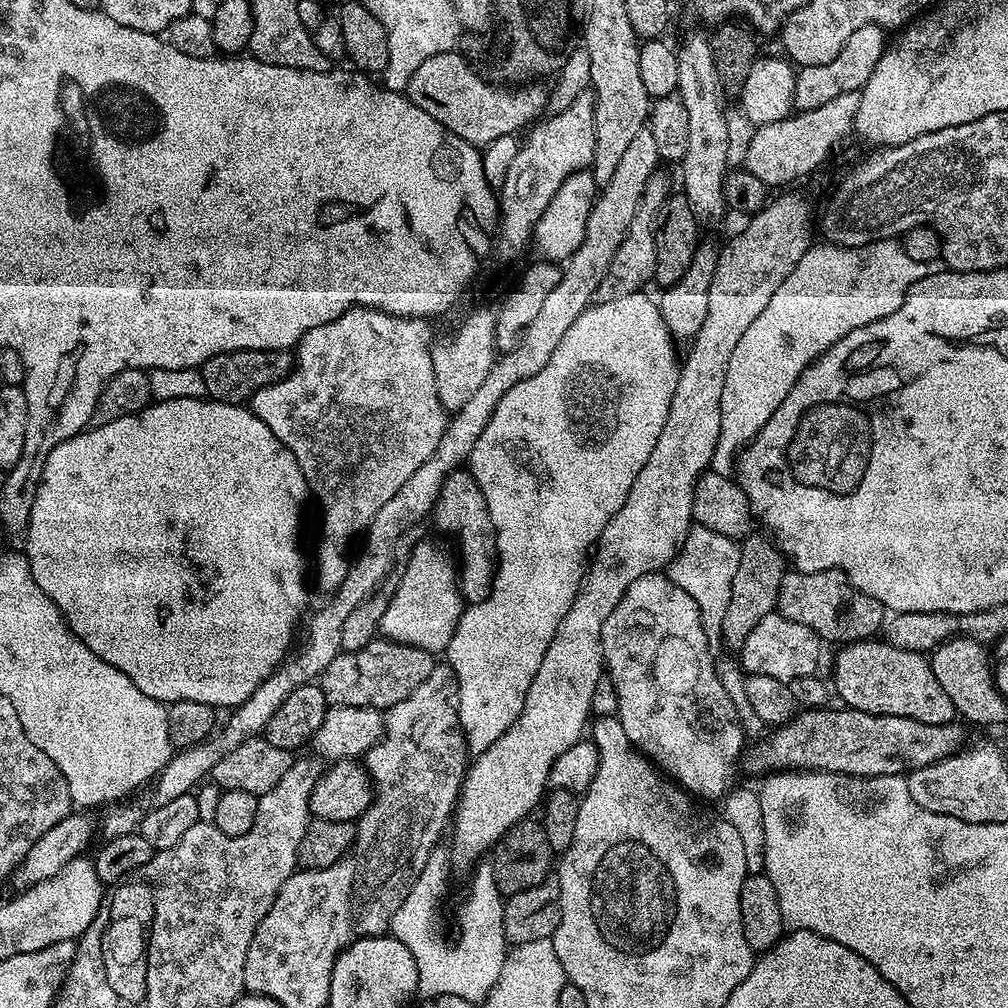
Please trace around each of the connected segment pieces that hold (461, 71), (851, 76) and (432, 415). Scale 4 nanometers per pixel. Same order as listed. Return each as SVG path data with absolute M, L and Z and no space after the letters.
M449 50L442 54L434 54L434 58L426 58L418 70L408 82L406 95L418 110L426 110L430 118L434 118L446 130L450 130L458 138L465 140L467 144L485 146L491 140L500 140L503 136L508 136L511 132L516 132L524 127L530 120L535 121L540 111L546 108L549 103L549 93L540 89L539 83L532 82L527 86L504 87L497 86L493 81L485 80L463 55L459 56L459 51Z
M867 24L862 26L862 30L850 34L848 45L840 51L838 58L825 64L815 64L809 68L801 67L796 74L795 107L802 112L814 110L833 98L838 98L838 94L859 92L870 78L870 74L874 74L874 66L878 66L882 58L886 47L884 36L886 36L885 29L876 24Z
M363 306L349 308L338 318L322 326L314 326L314 330L305 332L294 349L294 367L288 376L282 378L280 382L274 382L274 386L266 386L252 395L250 401L252 413L262 418L263 423L272 425L276 435L280 436L285 444L289 444L289 448L292 448L299 457L300 464L303 464L302 469L307 472L308 483L315 485L320 496L325 496L331 503L332 514L328 516L327 537L333 541L337 539L339 532L344 536L358 535L359 537L371 524L374 514L378 514L378 510L382 510L382 506L386 506L386 502L390 502L390 498L398 494L406 478L410 478L410 474L414 474L414 470L418 470L418 466L422 466L426 458L434 454L434 446L438 446L438 438L442 438L446 430L450 416L445 412L442 402L438 402L438 390L434 386L434 362L432 361L434 335L432 336L432 328L428 324L431 323L419 316L393 316L390 312L383 312L381 308Z

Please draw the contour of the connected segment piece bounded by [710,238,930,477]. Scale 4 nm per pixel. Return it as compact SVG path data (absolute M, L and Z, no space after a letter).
M890 238L865 242L860 248L837 248L831 242L823 243L809 248L798 266L790 270L786 282L782 282L782 286L774 290L770 302L766 302L766 310L758 314L754 322L750 322L746 334L738 338L734 354L730 354L730 366L726 370L726 382L722 386L720 437L710 465L713 472L731 477L740 453L751 444L762 426L770 422L770 414L774 414L774 410L782 406L786 394L790 394L809 364L830 346L834 346L834 342L850 334L850 330L858 330L870 322L878 322L894 314L894 310L902 306L912 285L930 275L929 265L914 262L914 258L906 254L903 243Z

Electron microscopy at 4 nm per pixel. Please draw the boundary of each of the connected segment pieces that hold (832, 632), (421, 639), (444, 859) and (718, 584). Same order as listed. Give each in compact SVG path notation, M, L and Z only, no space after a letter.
M827 568L821 572L785 571L776 608L780 615L790 618L790 622L802 622L802 626L810 626L810 630L814 630L825 641L871 640L879 633L876 631L879 628L881 631L886 624L884 605L870 598L870 594L859 592L847 574L838 568Z
M436 544L415 545L409 554L406 574L402 577L392 601L386 608L379 631L383 639L399 644L418 646L433 654L443 653L460 621L462 603L456 580L452 577L452 564Z
M444 846L433 848L426 866L422 866L416 881L408 887L408 893L398 906L390 932L414 958L418 970L416 990L421 997L453 996L476 1006L485 1000L498 982L504 957L510 951L508 939L504 937L505 897L501 896L494 882L491 867L477 867L471 873L472 885L460 908L460 933L456 941L447 940L440 933L440 903L448 892L448 864L449 849Z
M694 526L680 545L672 563L666 569L669 580L673 580L698 606L698 614L702 622L702 630L708 639L709 649L721 647L720 631L722 618L725 617L726 606L731 598L731 586L734 574L737 573L741 545L735 539L723 537L714 530Z

